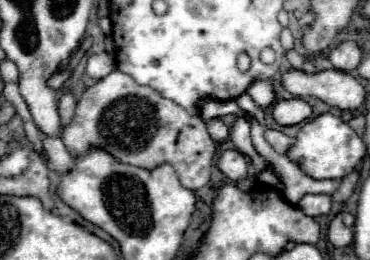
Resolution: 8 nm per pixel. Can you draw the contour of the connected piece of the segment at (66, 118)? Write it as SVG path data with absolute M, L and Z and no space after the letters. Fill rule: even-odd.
M66 93L66 95L60 97L58 111L60 111L60 117L62 117L62 125L68 125L72 121L74 107L76 107L76 95L74 93Z

